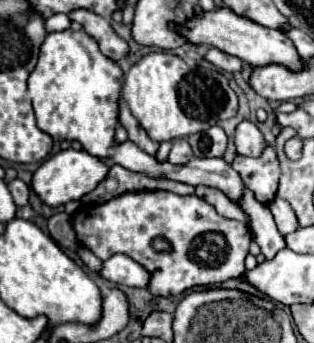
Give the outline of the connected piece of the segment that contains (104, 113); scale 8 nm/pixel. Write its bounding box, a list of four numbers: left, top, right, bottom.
[28,29,286,259]

